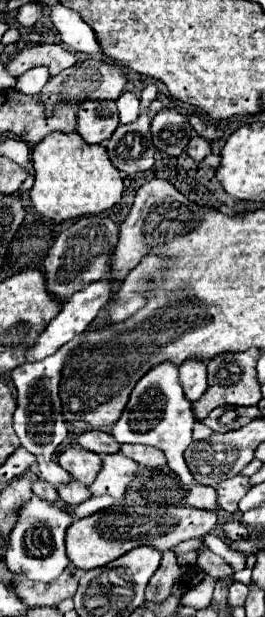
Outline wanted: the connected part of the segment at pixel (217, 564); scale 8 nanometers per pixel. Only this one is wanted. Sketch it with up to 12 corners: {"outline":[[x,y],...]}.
{"outline":[[206,546],[197,551],[197,565],[209,576],[233,576],[233,568]]}

